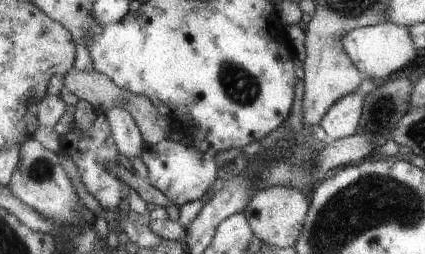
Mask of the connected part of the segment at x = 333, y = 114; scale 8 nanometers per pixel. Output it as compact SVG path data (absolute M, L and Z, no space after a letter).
M355 91L330 108L320 124L329 138L339 140L357 132L362 122L363 98L363 93Z

